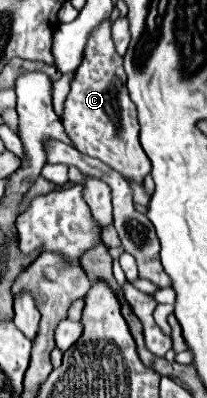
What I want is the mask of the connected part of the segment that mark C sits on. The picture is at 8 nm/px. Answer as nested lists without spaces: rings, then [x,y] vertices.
[[[102,22],[88,38],[84,60],[70,84],[62,124],[76,150],[102,160],[128,180],[142,182],[150,172],[152,164],[138,142],[140,124],[136,106],[130,100],[126,88],[124,58],[114,50],[114,42],[110,38],[110,22]]]

